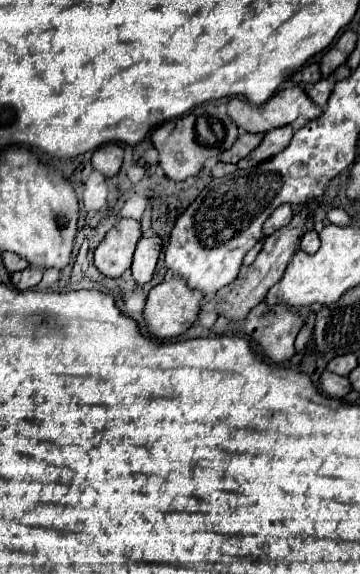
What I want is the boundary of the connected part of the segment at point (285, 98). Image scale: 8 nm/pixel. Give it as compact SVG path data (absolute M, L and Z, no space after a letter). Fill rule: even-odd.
M302 87L284 89L264 105L252 105L236 97L228 101L228 115L236 127L260 135L276 127L290 125L296 119L316 119L320 113L322 109L308 99Z

